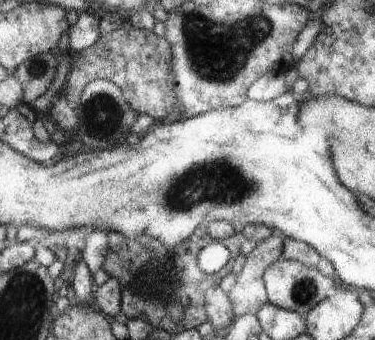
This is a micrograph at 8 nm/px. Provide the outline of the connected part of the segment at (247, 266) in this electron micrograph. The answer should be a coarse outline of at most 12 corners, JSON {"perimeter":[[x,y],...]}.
{"perimeter":[[279,236],[256,243],[227,293],[235,317],[268,302],[262,275],[281,257]]}

